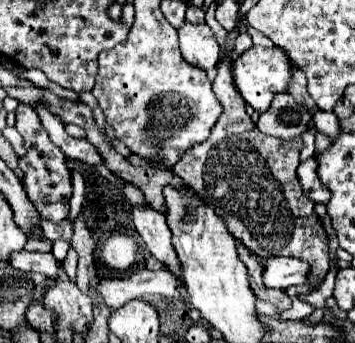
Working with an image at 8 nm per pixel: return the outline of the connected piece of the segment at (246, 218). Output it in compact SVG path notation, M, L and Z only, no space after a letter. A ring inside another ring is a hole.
M229 53L217 69L213 93L221 101L223 113L209 139L197 147L191 147L191 151L187 151L179 163L173 165L173 173L193 187L203 197L203 201L225 219L231 235L239 239L253 255L261 259L295 257L307 261L311 275L307 275L305 285L319 289L329 271L329 245L323 225L315 217L313 203L303 195L295 175L299 151L303 147L301 137L285 141L275 139L263 135L251 123L251 117L245 113L243 97L233 87ZM267 197L273 197L273 207L277 207L277 211L271 209L269 215L263 211L263 207L267 207Z

